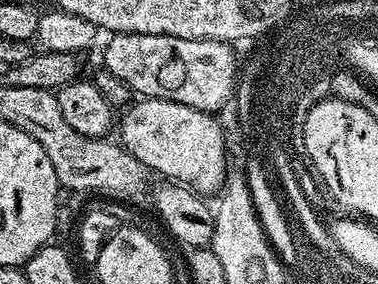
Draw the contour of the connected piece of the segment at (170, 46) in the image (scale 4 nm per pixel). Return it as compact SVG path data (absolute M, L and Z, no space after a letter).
M124 33L123 35L111 34L102 51L101 66L106 68L112 77L130 87L131 92L138 97L176 101L180 105L188 105L192 109L200 109L211 113L231 102L235 94L236 80L239 77L240 63L234 60L235 48L229 43L212 41L188 41L184 37L164 37L163 35L149 35L148 33Z

